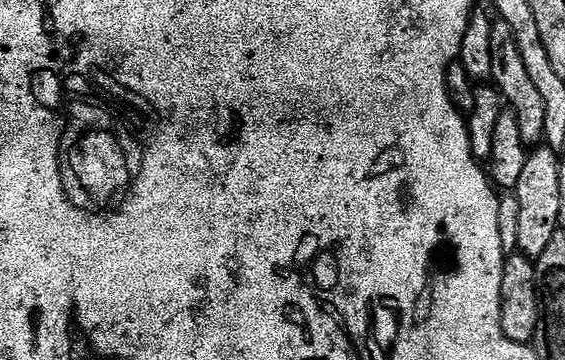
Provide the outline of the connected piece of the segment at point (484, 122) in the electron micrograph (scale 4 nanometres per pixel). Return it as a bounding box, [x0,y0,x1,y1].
[466,19,546,163]

